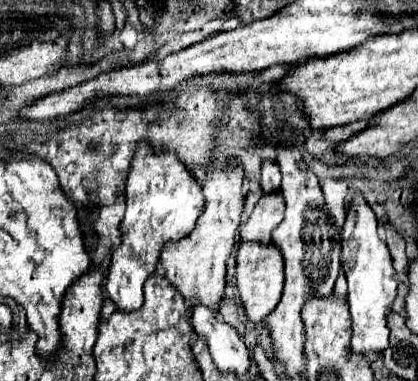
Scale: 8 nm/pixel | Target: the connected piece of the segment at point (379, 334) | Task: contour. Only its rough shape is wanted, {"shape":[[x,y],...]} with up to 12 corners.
{"shape":[[356,194],[342,228],[352,352],[390,346],[398,282]]}

